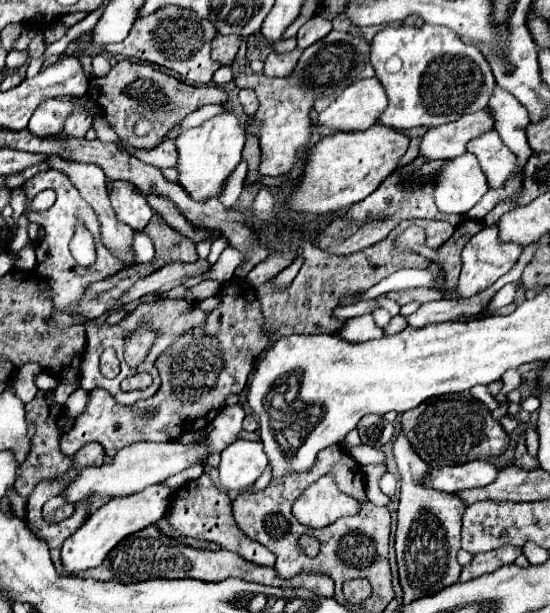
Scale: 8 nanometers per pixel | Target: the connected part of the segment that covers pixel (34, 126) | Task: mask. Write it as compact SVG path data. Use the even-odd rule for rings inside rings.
M44 100L32 114L28 122L28 130L34 136L56 136L62 134L62 124L66 122L68 114L74 112L74 100Z

